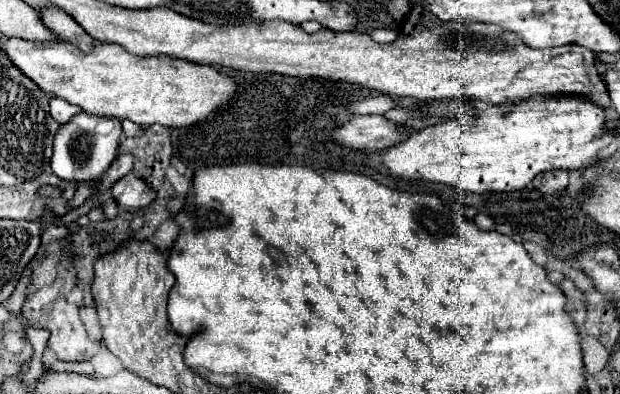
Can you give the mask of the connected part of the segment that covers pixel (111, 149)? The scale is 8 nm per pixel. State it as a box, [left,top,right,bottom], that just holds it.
[51,112,121,190]

